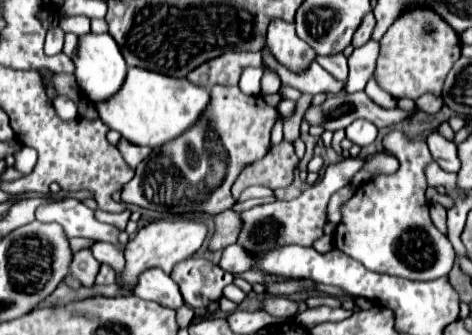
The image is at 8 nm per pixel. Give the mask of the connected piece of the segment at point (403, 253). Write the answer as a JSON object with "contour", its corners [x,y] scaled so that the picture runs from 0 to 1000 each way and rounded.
{"contour":[[[826,388],[814,418],[814,448],[835,454],[847,484],[847,501],[831,525],[797,525],[771,555],[754,567],[754,579],[725,621],[725,663],[712,681],[712,740],[737,758],[742,770],[767,782],[788,812],[835,818],[869,836],[924,836],[949,824],[962,788],[962,740],[953,716],[919,675],[911,651],[911,609],[903,597],[903,496],[915,484],[915,460],[907,448],[903,412],[881,418],[877,406],[860,406],[852,388]]]}

